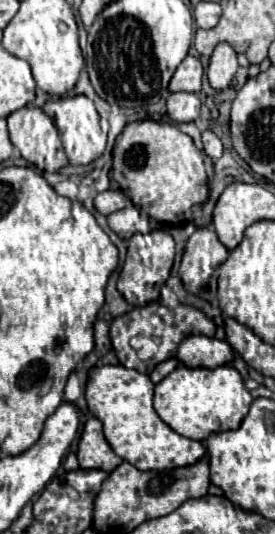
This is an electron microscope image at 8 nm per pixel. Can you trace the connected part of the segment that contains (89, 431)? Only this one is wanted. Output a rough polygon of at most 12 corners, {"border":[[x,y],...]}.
{"border":[[88,418],[78,444],[80,468],[112,472],[122,464]]}

